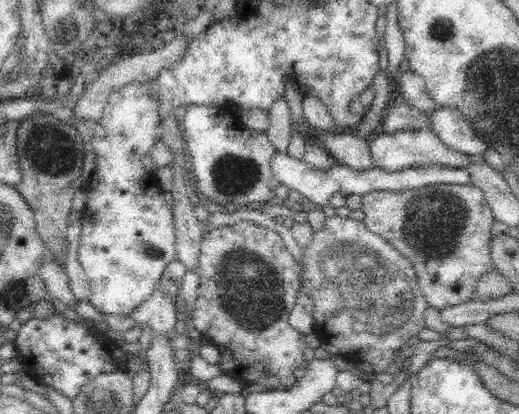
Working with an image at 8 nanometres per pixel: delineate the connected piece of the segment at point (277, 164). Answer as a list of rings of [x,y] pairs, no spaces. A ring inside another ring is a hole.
[[[277,153],[272,158],[272,173],[281,181],[283,186],[287,186],[289,190],[299,192],[301,196],[315,203],[319,208],[329,206],[329,200],[337,192],[343,193],[346,197],[352,194],[363,196],[368,192],[387,191],[401,192],[405,190],[413,190],[423,188],[432,184],[448,184],[448,185],[469,185],[473,186],[471,175],[467,169],[432,166],[414,169],[405,169],[397,172],[387,172],[382,168],[376,167],[370,171],[355,171],[341,164],[336,164],[327,168],[327,170],[318,169],[307,164],[304,160],[295,160],[288,154]]]

